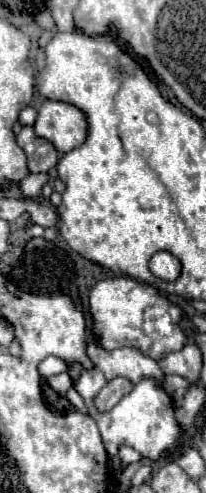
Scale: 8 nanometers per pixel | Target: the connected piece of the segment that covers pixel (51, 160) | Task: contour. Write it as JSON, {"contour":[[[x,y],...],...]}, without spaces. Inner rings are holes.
{"contour":[[[31,126],[21,128],[17,134],[17,144],[27,154],[27,166],[31,174],[51,172],[57,166],[57,150],[47,140],[35,136]]]}

